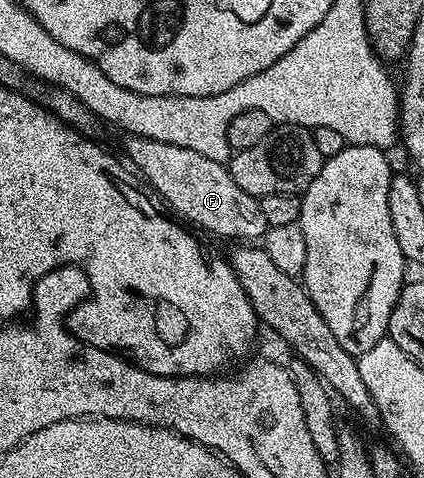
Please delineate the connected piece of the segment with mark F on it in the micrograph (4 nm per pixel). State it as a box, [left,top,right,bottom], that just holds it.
[124,135,269,243]

